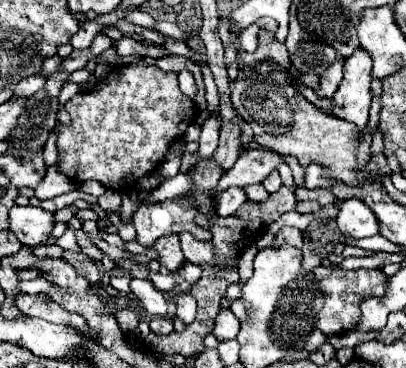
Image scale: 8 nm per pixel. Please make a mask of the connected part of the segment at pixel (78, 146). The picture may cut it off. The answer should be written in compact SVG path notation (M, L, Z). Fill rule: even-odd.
M144 61L128 63L120 69L112 69L102 81L94 87L88 87L84 93L74 95L66 103L66 111L70 113L72 121L68 125L56 125L56 147L58 159L56 167L62 175L72 179L74 183L84 183L94 179L102 183L106 189L122 191L132 183L138 183L146 173L160 167L168 147L182 139L188 125L196 119L196 105L190 101L178 87L178 75L166 73L156 65L146 65Z

